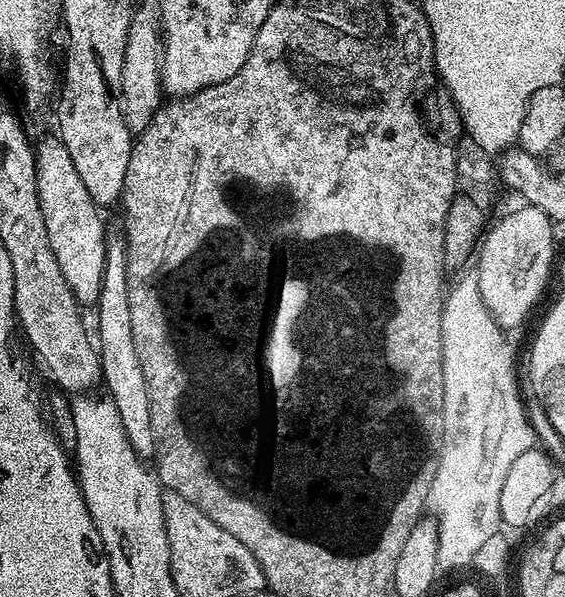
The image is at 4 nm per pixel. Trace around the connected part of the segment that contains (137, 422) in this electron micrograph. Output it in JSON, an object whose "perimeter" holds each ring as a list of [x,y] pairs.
{"perimeter":[[[107,235],[102,293],[97,300],[96,310],[96,347],[98,357],[102,359],[105,395],[110,397],[116,410],[120,410],[120,422],[123,423],[124,432],[128,434],[128,440],[132,442],[136,454],[143,458],[153,457],[158,450],[158,439],[152,426],[152,402],[148,402],[148,382],[144,382],[144,366],[140,366],[140,354],[136,354],[136,341],[132,338],[132,314],[128,310],[128,258],[125,235]]]}

